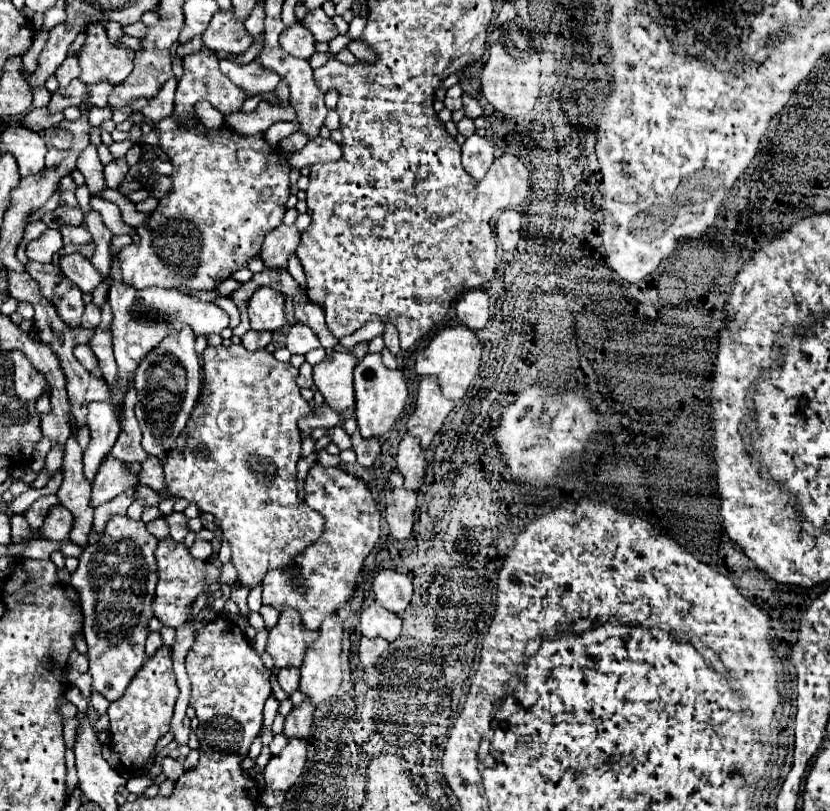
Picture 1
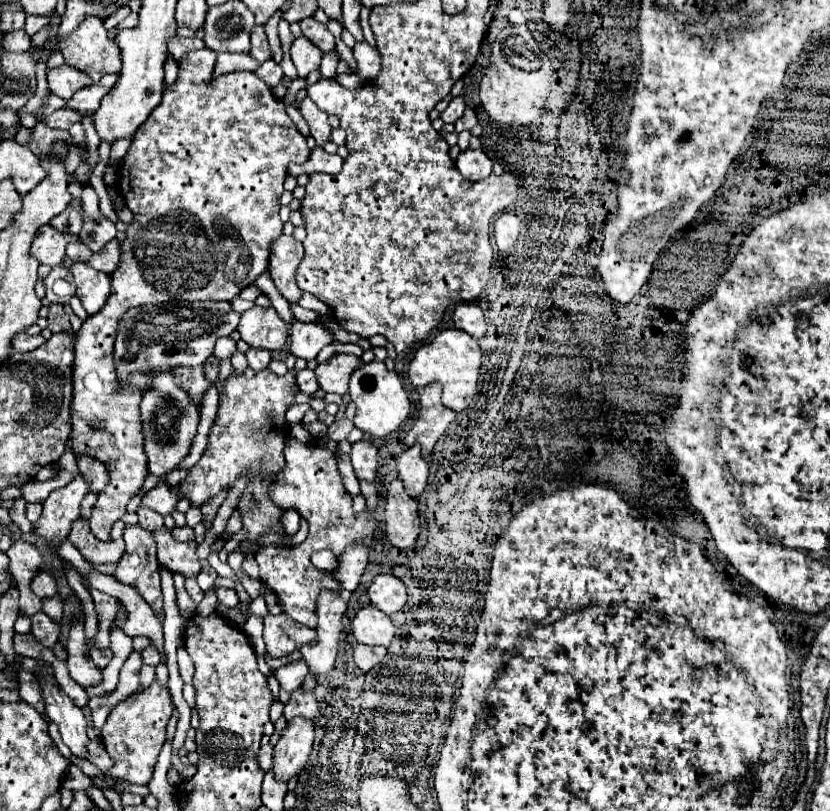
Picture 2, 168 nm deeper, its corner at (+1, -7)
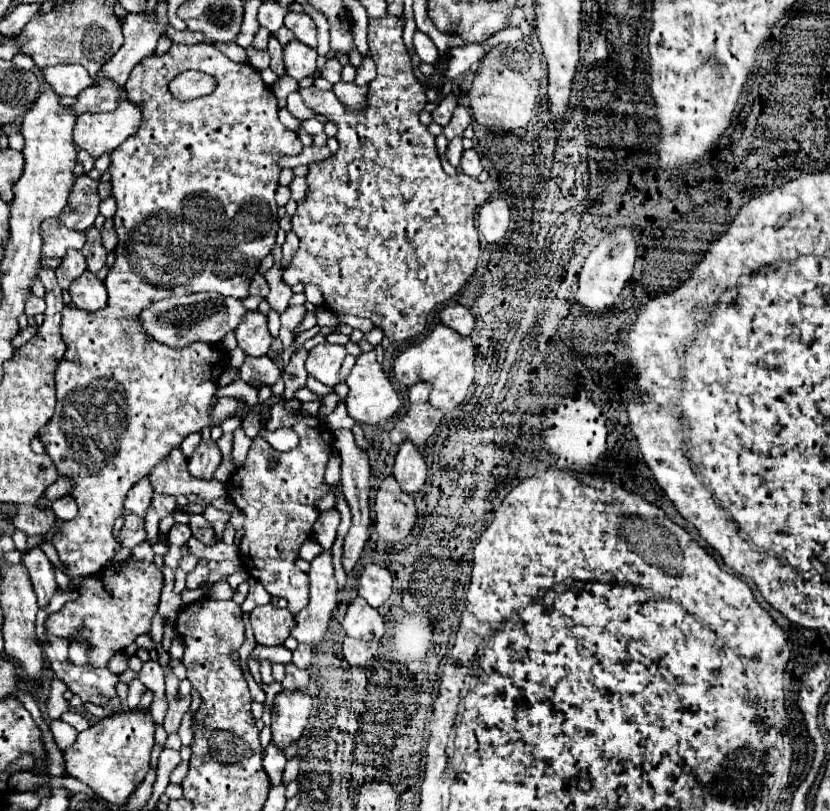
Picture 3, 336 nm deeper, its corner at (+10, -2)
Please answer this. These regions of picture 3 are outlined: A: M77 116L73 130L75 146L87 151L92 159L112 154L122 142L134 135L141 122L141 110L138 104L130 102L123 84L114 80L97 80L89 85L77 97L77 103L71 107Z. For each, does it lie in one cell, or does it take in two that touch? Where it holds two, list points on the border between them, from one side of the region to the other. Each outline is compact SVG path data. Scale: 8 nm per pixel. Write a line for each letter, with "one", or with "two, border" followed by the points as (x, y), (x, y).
A: two, border (123, 90), (120, 93), (117, 106), (113, 110), (102, 112), (85, 111), (76, 115)

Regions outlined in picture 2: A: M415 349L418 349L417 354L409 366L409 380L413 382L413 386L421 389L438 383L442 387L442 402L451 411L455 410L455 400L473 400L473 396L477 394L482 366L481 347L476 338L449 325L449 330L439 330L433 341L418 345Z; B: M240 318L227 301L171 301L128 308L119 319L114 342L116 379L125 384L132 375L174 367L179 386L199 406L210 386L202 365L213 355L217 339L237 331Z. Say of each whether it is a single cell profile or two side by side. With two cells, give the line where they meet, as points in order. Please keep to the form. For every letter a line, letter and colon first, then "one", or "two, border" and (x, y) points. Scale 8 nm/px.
A: one
B: two, border (201, 365), (177, 365), (174, 367)

